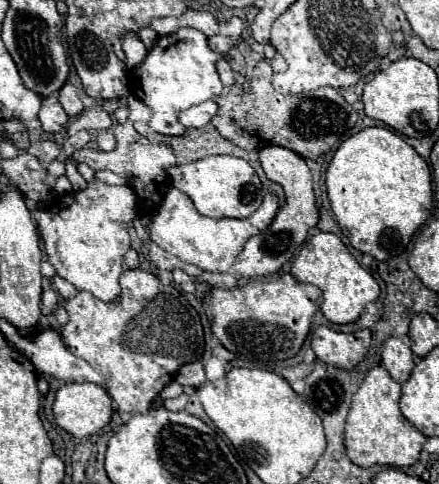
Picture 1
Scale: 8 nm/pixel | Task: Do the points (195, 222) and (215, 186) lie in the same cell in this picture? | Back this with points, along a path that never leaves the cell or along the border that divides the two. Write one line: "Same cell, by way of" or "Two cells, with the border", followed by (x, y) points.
Two cells, with the border (172, 185), (191, 198), (199, 213), (214, 218), (250, 217), (261, 206), (265, 194)

